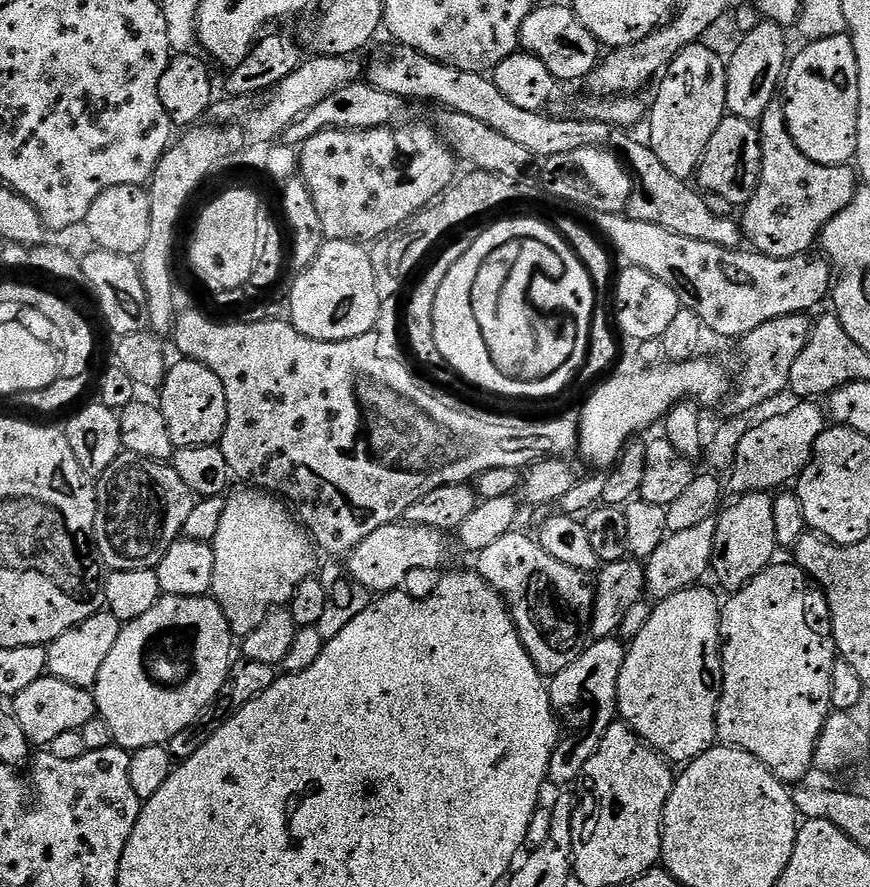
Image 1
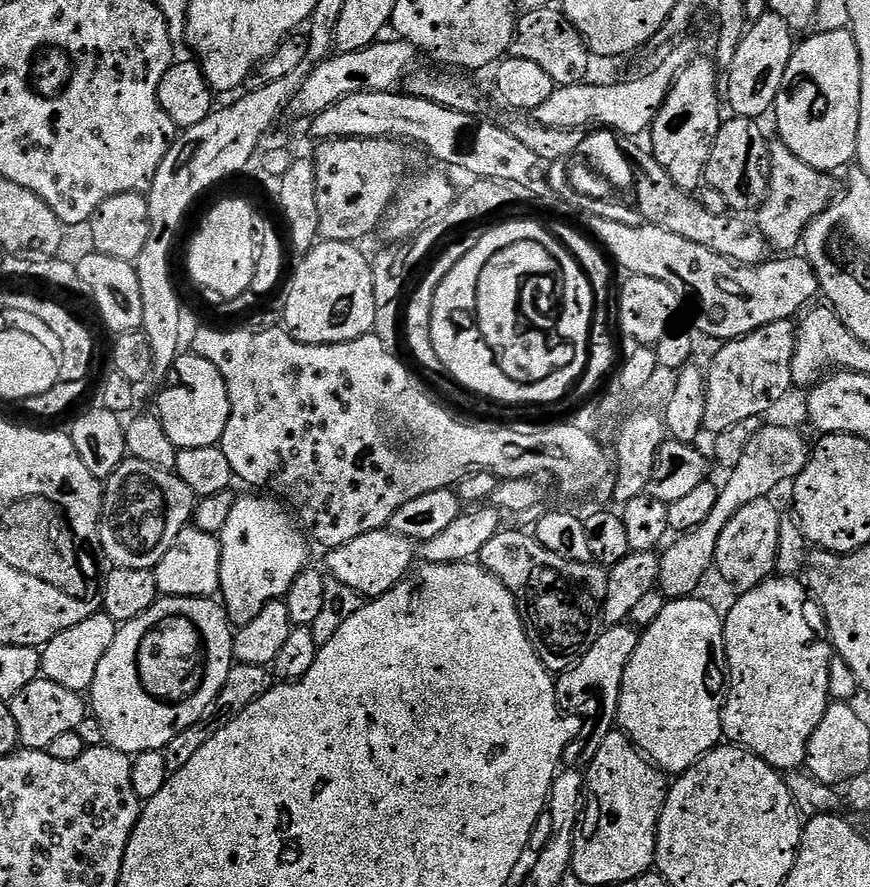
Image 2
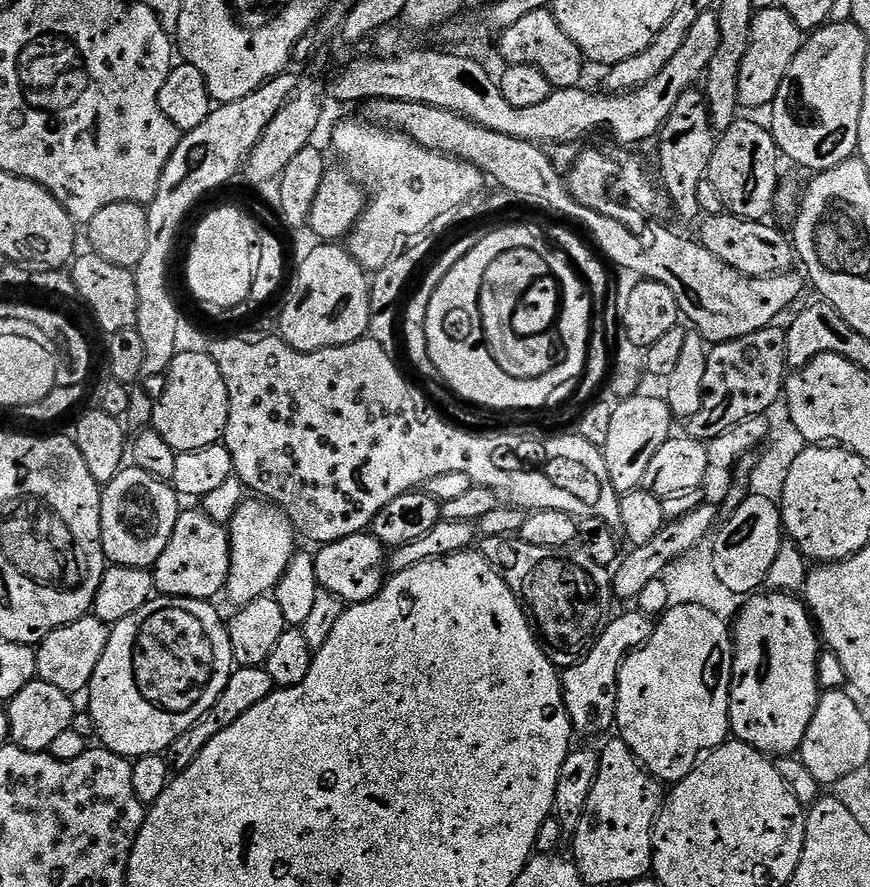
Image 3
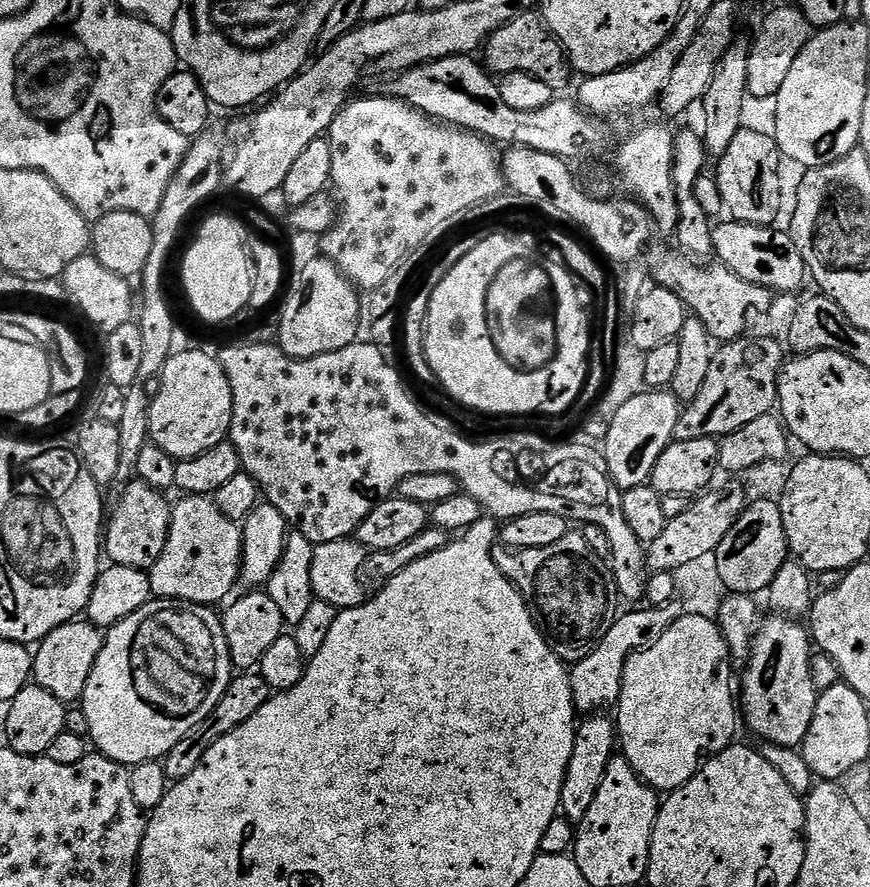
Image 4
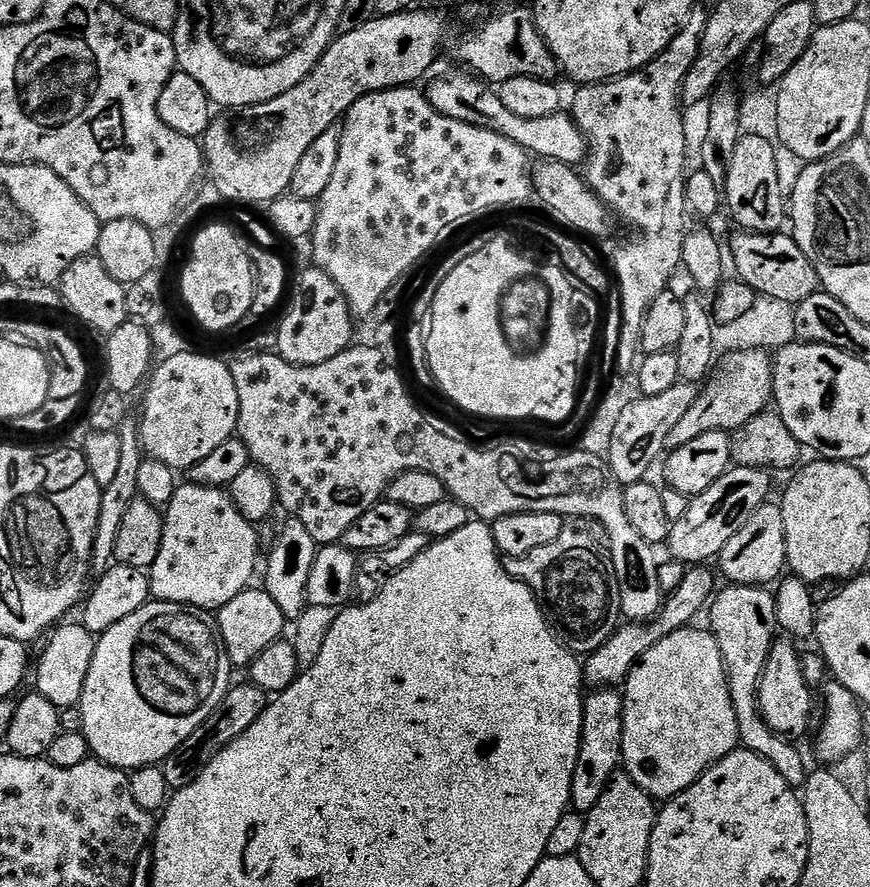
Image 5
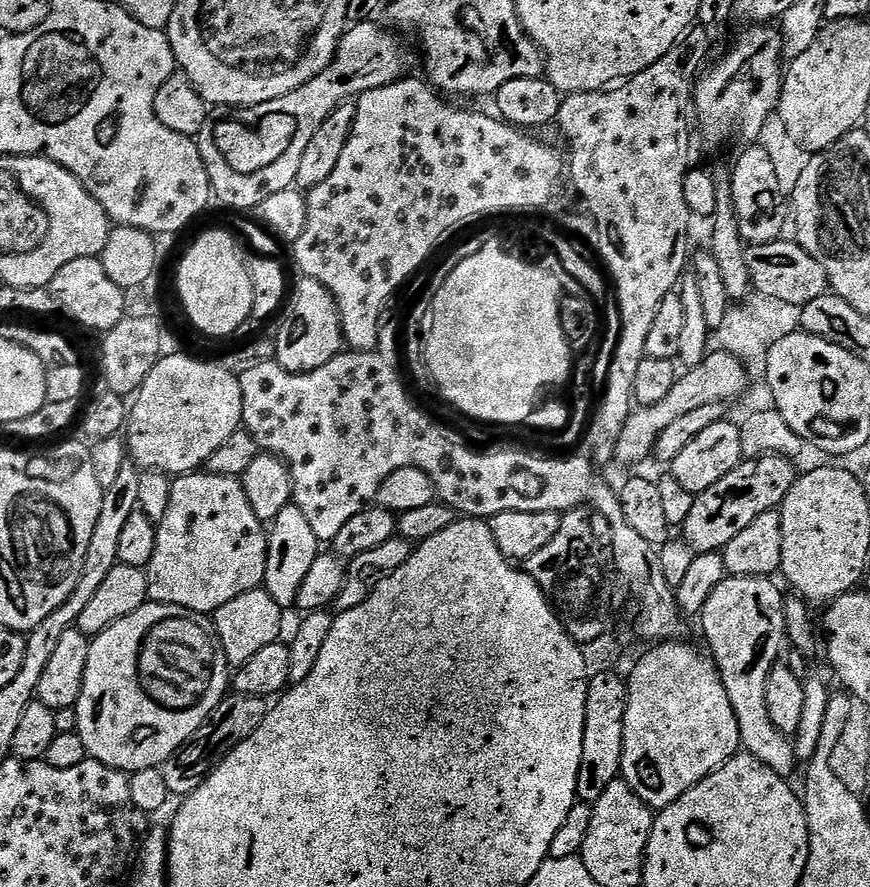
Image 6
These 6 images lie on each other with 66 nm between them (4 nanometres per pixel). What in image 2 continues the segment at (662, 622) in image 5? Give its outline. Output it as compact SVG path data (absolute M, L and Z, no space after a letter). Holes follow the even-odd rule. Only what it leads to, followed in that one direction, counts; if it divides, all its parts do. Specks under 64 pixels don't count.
M627 623L605 627L600 633L598 642L590 646L590 650L578 663L568 671L559 673L556 680L556 697L560 707L565 710L584 708L582 731L564 751L563 763L567 767L583 769L591 764L598 754L598 746L602 746L604 739L617 727L622 674L639 641L640 632Z

